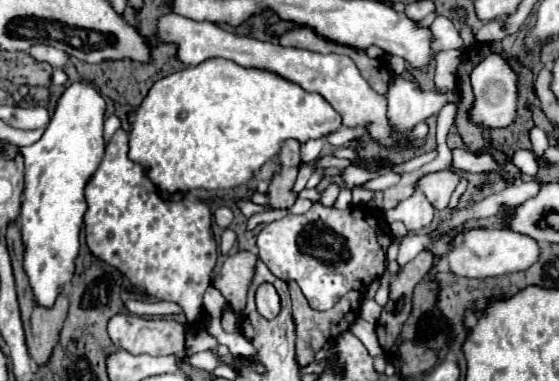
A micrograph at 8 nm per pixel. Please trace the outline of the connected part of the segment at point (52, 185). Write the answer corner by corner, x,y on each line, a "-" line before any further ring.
78,80
64,88
60,94
50,124
46,126
42,138
30,146
20,148
24,156
24,190
21,196
21,210
18,224
22,226
22,240
26,244
24,252
24,270
30,278
36,302
42,306
52,306
56,296
66,288
74,272
74,258
80,250
80,226
82,216
86,212
84,186
96,172
100,160
104,158
104,138
102,138
102,122
104,122
106,100
92,80

